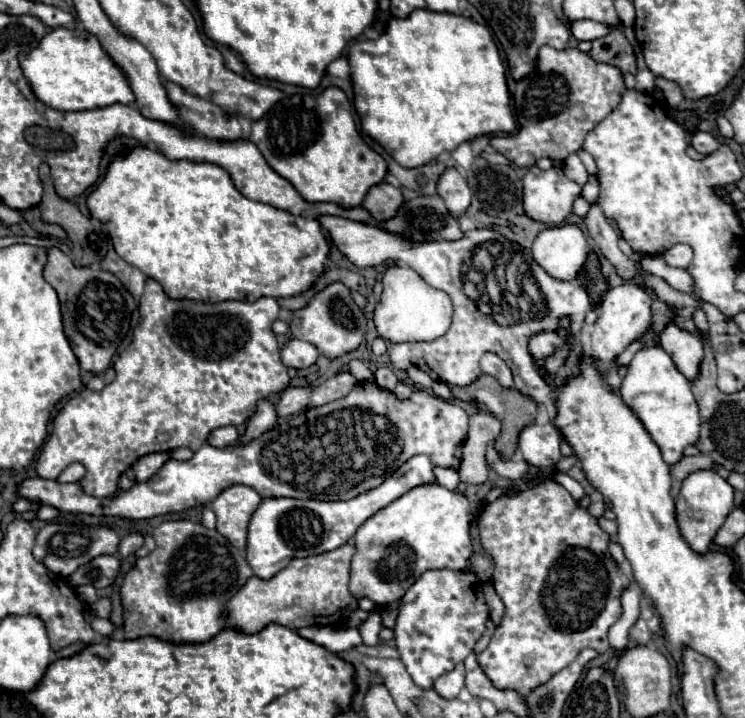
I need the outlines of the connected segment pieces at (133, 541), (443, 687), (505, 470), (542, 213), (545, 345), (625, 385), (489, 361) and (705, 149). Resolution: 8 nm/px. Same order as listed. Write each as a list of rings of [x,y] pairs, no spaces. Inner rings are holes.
[[[130,533],[130,535],[126,535],[126,537],[122,539],[122,543],[120,543],[120,547],[118,547],[118,553],[120,553],[122,557],[128,557],[130,553],[138,551],[142,545],[144,545],[144,537],[142,537],[140,533]]]
[[[462,663],[456,669],[452,669],[450,673],[444,673],[432,685],[432,689],[444,699],[456,699],[458,693],[462,691],[462,687],[464,687],[464,665]]]
[[[493,446],[487,447],[486,461],[500,477],[506,477],[506,479],[512,479],[512,481],[524,479],[528,475],[528,469],[530,469],[530,465],[524,463],[524,461],[518,461],[518,463],[516,461],[502,461]]]
[[[534,165],[524,175],[524,211],[536,221],[560,225],[572,213],[572,201],[580,189],[576,181],[564,175],[562,167],[542,171]]]
[[[560,319],[560,327],[556,331],[544,331],[544,333],[536,333],[530,337],[528,351],[544,379],[548,379],[544,371],[544,361],[552,357],[566,341],[568,341],[568,319]]]
[[[646,345],[634,355],[632,363],[628,365],[628,373],[620,385],[620,395],[644,423],[654,443],[660,447],[662,459],[668,465],[678,463],[684,447],[698,441],[700,417],[690,381],[676,369],[672,357],[660,345]]]
[[[484,353],[482,359],[480,359],[480,369],[482,369],[482,373],[492,375],[494,379],[498,379],[500,385],[504,385],[504,387],[514,387],[510,367],[508,367],[496,353]]]
[[[696,131],[694,135],[692,135],[692,139],[690,139],[690,145],[698,151],[698,153],[712,153],[712,151],[716,151],[718,149],[718,141],[716,141],[716,137],[714,135],[710,135],[710,133],[704,133],[704,131]]]

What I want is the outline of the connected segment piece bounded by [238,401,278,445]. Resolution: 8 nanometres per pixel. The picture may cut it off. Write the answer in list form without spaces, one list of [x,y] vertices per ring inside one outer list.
[[[260,401],[256,413],[250,417],[250,421],[246,425],[246,431],[240,435],[238,445],[246,445],[252,439],[258,439],[260,435],[264,435],[268,429],[272,429],[276,425],[276,419],[278,419],[278,415],[276,415],[274,405],[270,401]]]

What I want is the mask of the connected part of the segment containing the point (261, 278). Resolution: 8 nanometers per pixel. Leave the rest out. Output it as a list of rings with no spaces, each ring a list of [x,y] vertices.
[[[134,147],[116,155],[104,179],[86,197],[86,205],[94,219],[108,225],[116,253],[144,275],[156,279],[172,299],[256,301],[264,295],[290,297],[306,291],[316,281],[328,255],[328,243],[316,219],[296,217],[272,205],[250,201],[218,165],[188,159],[170,161],[160,151],[148,147]]]

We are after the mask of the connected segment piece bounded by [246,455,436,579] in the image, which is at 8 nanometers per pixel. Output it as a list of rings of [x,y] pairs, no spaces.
[[[414,455],[380,487],[374,487],[372,491],[366,491],[364,495],[358,495],[350,501],[302,501],[290,497],[264,497],[248,525],[248,565],[254,569],[254,575],[268,579],[296,557],[310,557],[324,551],[332,551],[348,543],[354,537],[356,529],[382,507],[386,507],[412,487],[434,481],[436,477],[432,473],[430,459],[426,455]]]

